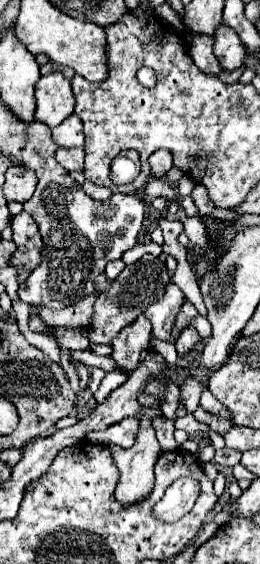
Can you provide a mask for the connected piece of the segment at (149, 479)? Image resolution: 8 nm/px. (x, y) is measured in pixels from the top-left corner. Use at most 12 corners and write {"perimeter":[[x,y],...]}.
{"perimeter":[[144,407],[132,449],[108,445],[120,471],[114,497],[136,505],[154,489],[154,465],[162,455]]}

